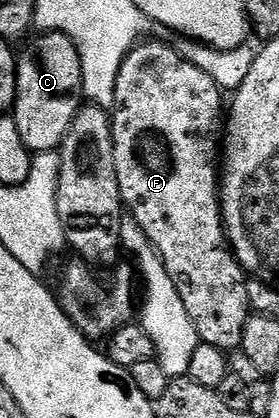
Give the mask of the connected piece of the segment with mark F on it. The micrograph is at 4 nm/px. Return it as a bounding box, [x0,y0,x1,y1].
[112,42,252,352]

